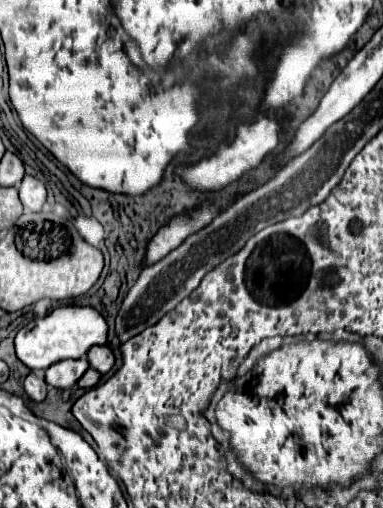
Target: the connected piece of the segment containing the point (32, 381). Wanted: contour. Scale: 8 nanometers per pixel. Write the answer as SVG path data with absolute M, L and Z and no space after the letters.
M31 372L31 374L25 378L23 388L25 388L25 394L27 394L33 402L43 402L45 396L47 396L45 378L43 378L43 374L39 374L39 372Z

